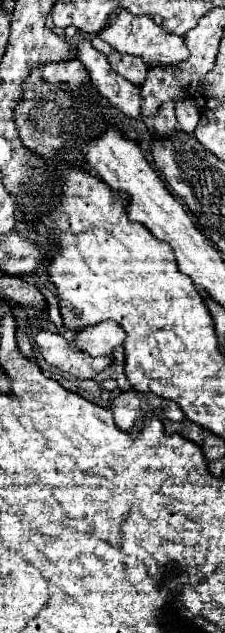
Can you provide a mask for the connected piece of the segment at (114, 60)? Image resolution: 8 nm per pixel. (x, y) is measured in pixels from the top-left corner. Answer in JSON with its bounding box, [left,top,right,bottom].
[91,36,147,86]

